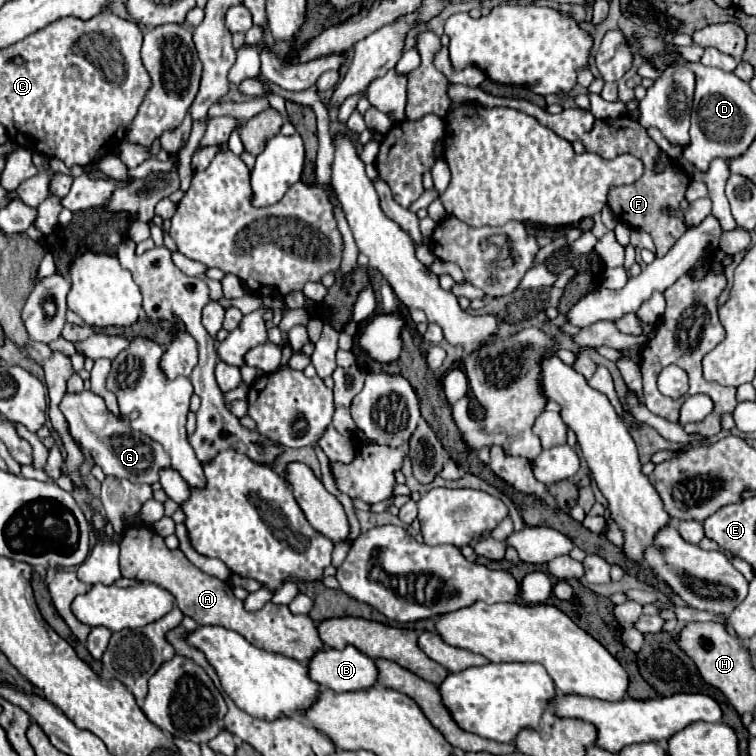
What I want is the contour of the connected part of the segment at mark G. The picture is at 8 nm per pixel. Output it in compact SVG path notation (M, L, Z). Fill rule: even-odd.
M83 390L81 394L65 394L61 412L71 426L71 434L93 454L95 464L101 466L107 476L153 484L159 480L159 472L169 468L169 456L163 446L149 436L131 430L127 418L115 418L111 412L107 412L105 402L91 390Z

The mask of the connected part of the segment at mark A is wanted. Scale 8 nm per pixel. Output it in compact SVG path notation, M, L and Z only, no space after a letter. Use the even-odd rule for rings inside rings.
M145 524L125 528L121 542L121 574L123 578L163 586L177 598L177 606L183 616L193 618L199 626L223 626L227 630L235 630L247 642L267 652L283 654L287 658L307 664L319 650L323 650L317 624L309 616L295 616L289 612L287 606L279 606L277 612L277 604L273 602L267 602L257 612L245 610L243 602L233 594L227 582L221 582L219 578L195 568L181 550L169 550L165 546L165 540Z

